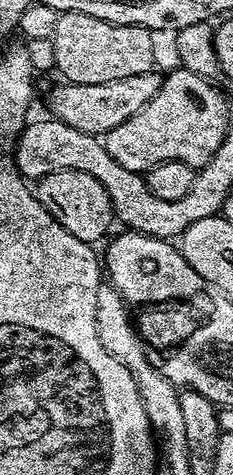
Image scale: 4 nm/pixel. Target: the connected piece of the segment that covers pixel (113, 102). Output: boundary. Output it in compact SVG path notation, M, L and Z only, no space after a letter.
M154 70L143 74L131 74L131 78L123 78L106 84L70 84L60 82L49 92L48 115L67 126L75 126L75 130L83 130L83 134L91 134L98 138L105 137L115 126L127 122L131 114L139 114L155 94L159 94L163 81L162 73Z

